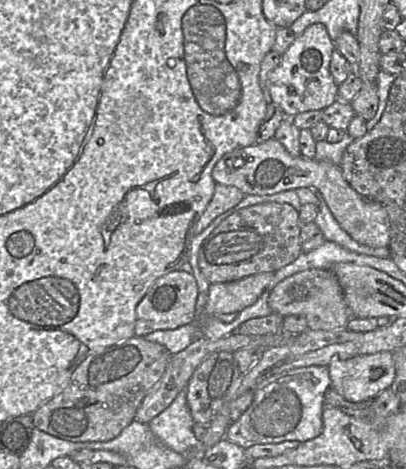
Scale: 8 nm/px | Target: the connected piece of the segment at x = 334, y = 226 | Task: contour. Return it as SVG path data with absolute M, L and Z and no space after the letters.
M312 189L319 200L319 211L315 223L319 226L326 240L334 242L356 253L371 255L380 258L390 258L390 248L371 247L354 240L339 224L323 195L318 189Z

